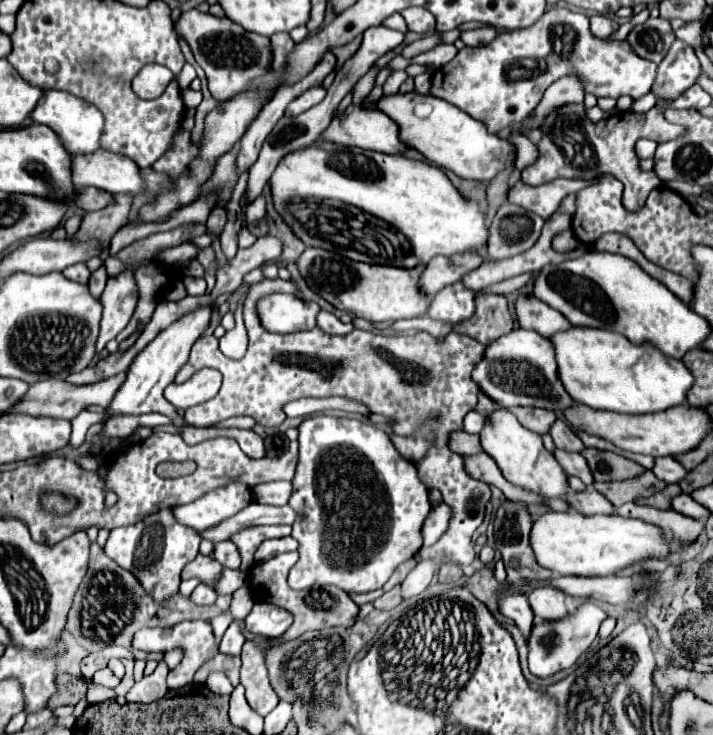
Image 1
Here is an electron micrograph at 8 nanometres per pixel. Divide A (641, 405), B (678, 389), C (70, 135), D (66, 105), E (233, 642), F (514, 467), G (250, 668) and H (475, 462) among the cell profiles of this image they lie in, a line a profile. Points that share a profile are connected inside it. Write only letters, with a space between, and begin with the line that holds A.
A B
C D
E
F
G
H

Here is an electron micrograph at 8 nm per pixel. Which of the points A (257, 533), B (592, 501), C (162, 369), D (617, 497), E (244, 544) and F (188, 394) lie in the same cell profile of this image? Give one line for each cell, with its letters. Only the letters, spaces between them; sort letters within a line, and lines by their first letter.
A E
B
C
D
F

